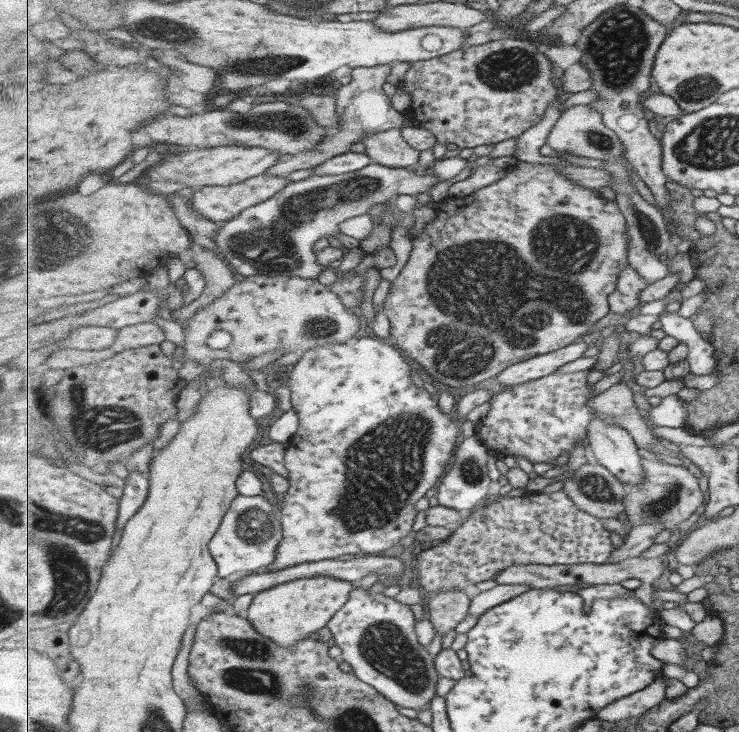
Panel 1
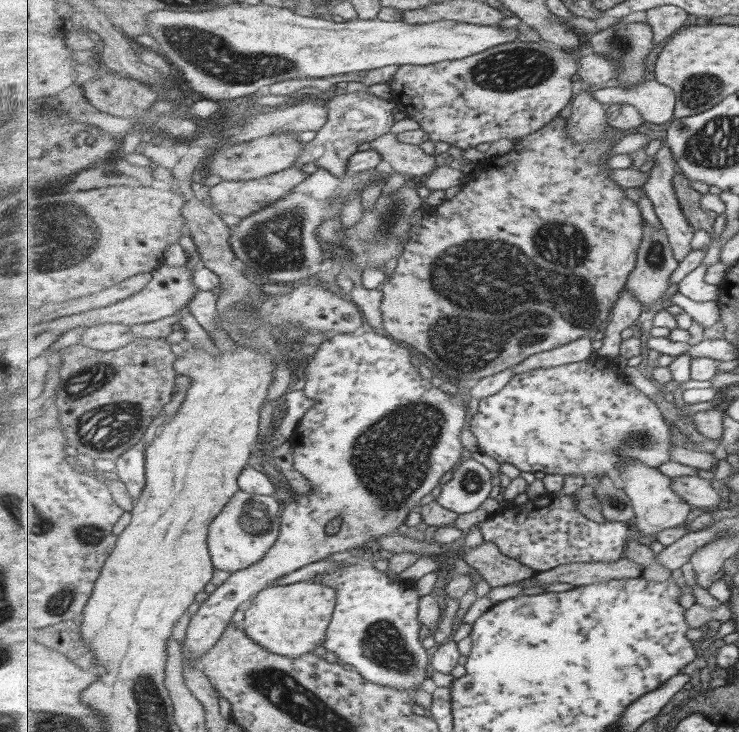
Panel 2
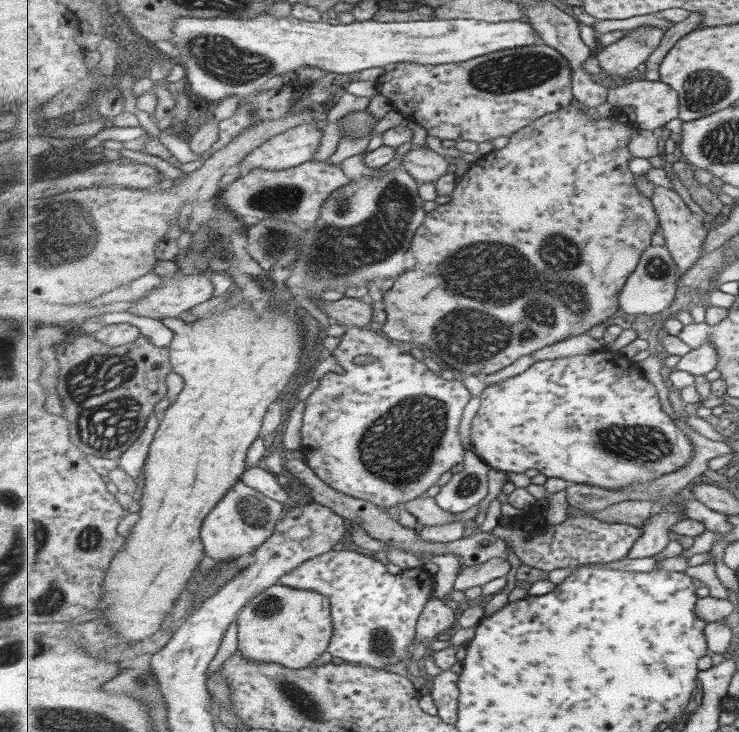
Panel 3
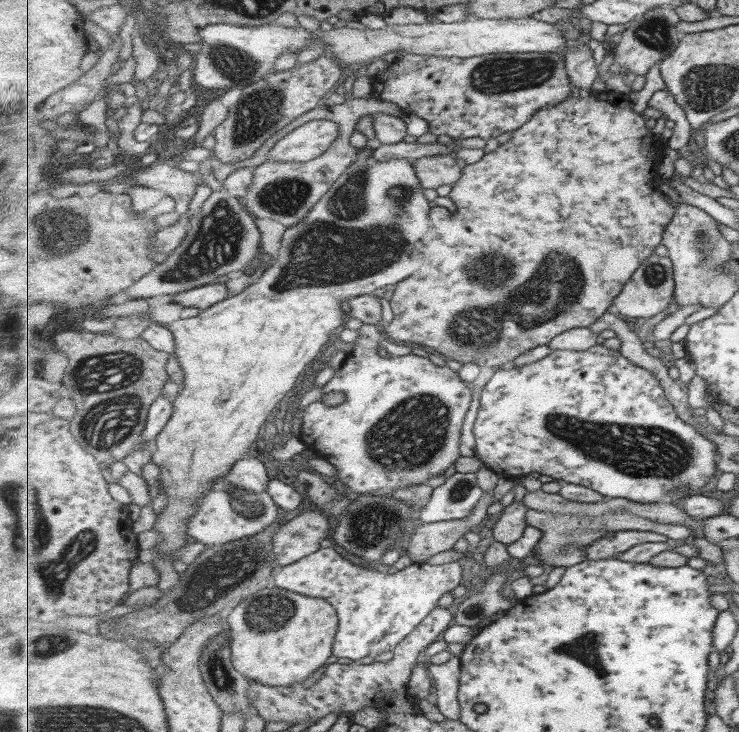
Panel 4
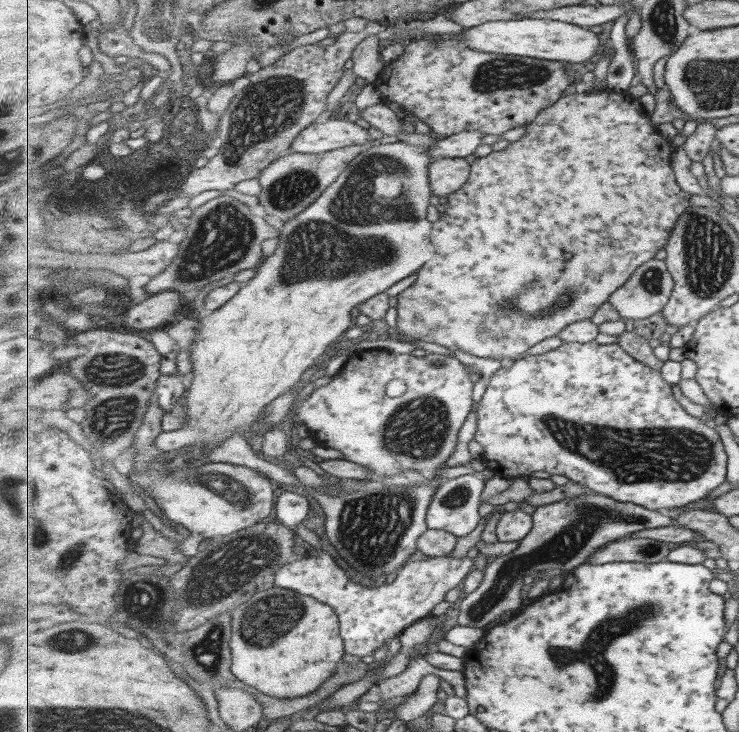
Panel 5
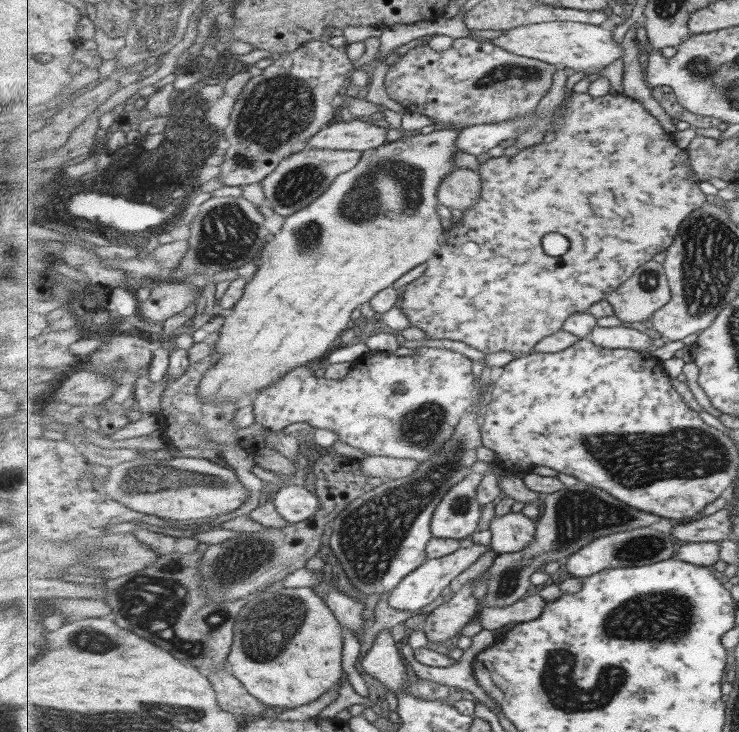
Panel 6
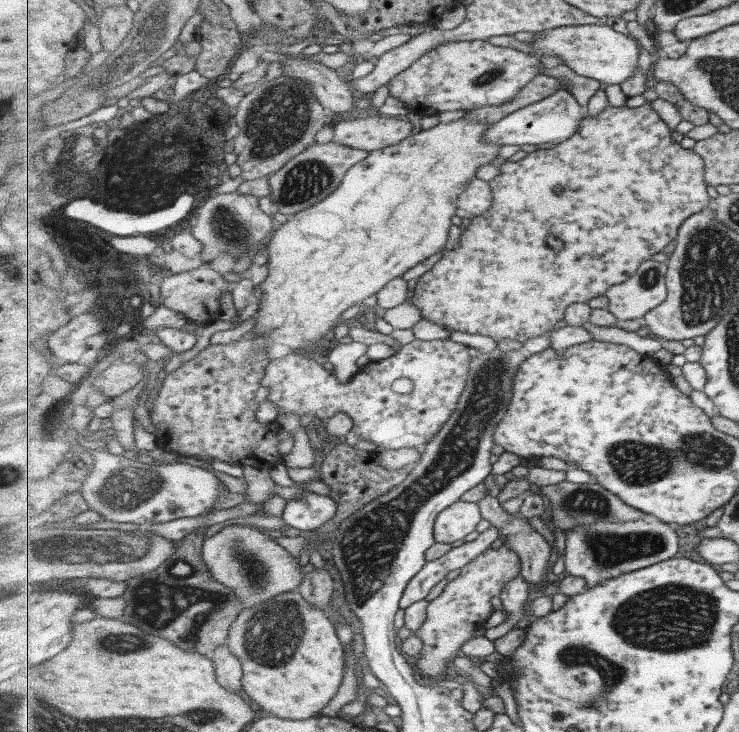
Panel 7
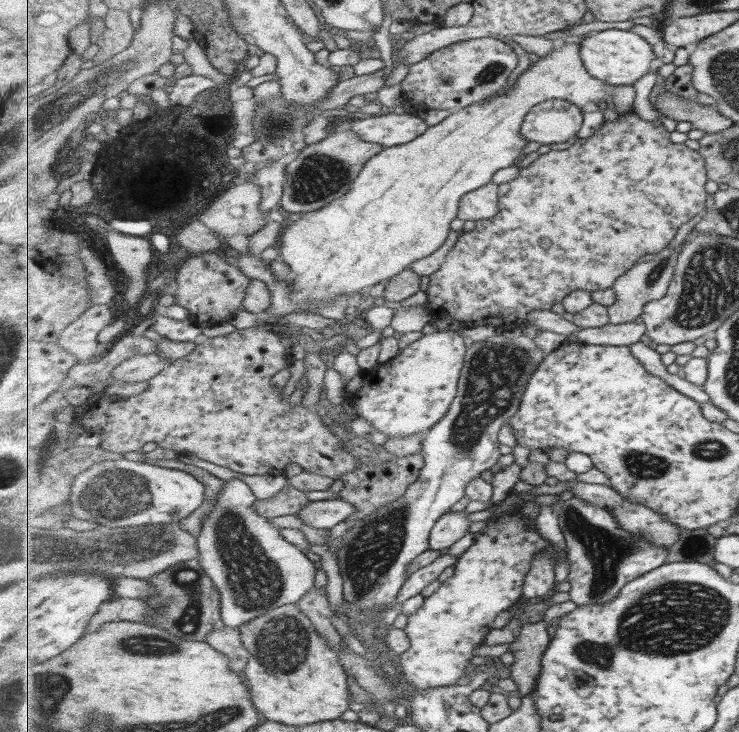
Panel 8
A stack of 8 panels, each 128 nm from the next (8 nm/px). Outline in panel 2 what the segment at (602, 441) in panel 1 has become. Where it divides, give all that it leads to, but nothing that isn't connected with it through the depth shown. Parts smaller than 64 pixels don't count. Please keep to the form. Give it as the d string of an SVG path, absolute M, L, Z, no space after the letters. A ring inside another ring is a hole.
M639 460L627 462L619 468L618 482L630 496L634 511L636 512L636 528L646 534L655 536L667 528L675 528L687 522L687 516L691 512L691 506L672 489L672 478L662 474L658 468L651 468Z

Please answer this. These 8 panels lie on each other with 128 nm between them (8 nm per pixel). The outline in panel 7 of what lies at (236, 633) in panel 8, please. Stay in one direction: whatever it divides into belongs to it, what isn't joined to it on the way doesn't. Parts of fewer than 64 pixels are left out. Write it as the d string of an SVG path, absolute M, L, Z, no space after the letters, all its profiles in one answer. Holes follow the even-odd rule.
M227 642L213 652L212 661L216 668L217 682L227 690L245 695L242 662L231 652Z

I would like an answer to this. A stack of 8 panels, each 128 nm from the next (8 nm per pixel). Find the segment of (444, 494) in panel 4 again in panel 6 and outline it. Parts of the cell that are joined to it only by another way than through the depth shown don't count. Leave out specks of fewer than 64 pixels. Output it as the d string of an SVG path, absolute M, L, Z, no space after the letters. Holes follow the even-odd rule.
M471 473L442 498L431 520L435 537L460 540L477 530L481 522L477 488L481 482L482 474Z

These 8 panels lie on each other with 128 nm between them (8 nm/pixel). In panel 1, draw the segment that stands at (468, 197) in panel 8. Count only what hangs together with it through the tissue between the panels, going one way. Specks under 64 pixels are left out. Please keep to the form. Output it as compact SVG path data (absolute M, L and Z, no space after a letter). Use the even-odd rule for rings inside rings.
M392 128L379 131L363 138L362 143L365 146L365 153L370 156L373 162L391 168L407 168L415 166L419 162L419 150L414 149L402 135L402 129Z

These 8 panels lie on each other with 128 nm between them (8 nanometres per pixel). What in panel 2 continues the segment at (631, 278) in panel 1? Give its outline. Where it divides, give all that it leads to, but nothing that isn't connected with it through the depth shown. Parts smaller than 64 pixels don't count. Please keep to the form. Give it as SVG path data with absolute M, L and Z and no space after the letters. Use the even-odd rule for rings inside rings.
M625 286L613 307L610 324L603 332L603 345L597 351L596 356L611 358L611 360L620 356L623 342L621 332L625 328L630 328L640 318L641 310L643 310L642 302L638 301L638 298Z

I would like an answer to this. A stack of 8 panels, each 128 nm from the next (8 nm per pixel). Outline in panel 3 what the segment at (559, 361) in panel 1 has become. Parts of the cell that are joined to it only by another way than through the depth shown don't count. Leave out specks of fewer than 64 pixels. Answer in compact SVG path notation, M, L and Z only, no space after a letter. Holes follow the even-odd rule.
M589 334L579 335L565 339L565 341L557 342L552 346L543 348L533 354L535 361L555 360L559 358L589 355L604 349L604 343L601 340L595 340Z

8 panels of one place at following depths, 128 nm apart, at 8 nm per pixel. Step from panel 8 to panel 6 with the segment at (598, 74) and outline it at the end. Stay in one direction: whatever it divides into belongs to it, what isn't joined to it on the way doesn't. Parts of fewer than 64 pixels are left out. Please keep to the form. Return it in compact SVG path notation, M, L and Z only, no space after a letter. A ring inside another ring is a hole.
M573 21L540 22L504 30L489 41L513 54L536 58L571 71L588 72L590 77L596 77L605 66L623 56L623 48L615 42L613 27L609 25L597 26Z

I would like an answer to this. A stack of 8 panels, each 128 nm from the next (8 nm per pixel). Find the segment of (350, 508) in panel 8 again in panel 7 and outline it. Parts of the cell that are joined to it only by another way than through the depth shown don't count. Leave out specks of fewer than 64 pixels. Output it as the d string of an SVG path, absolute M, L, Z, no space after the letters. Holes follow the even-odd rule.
M311 491L287 501L281 518L285 524L301 530L317 530L338 511L335 499Z

